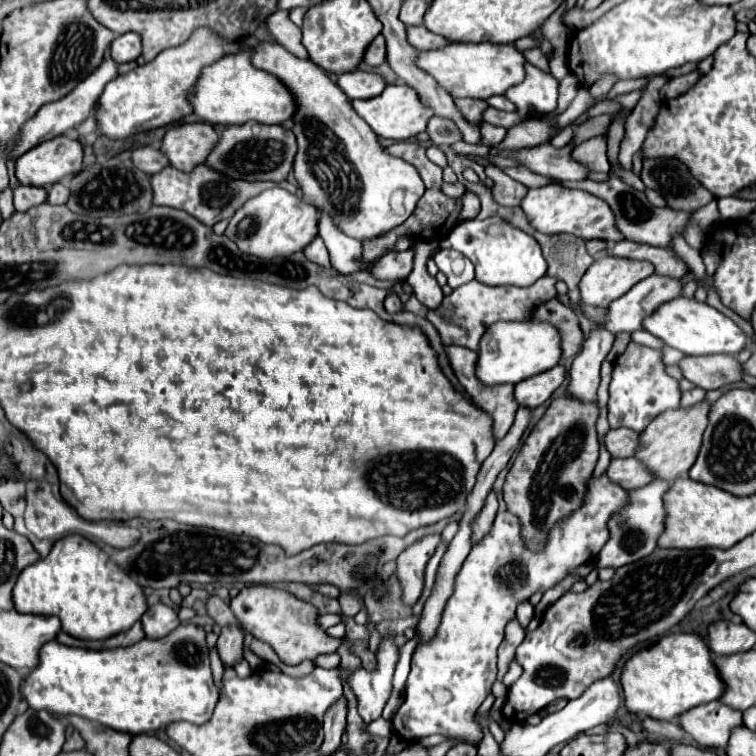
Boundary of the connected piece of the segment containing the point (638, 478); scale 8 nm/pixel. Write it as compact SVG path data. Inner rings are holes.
M612 457L606 475L610 477L610 481L618 483L626 491L638 489L638 487L642 487L654 479L650 475L650 471L646 467L642 467L642 463L636 461L634 457L626 457L626 459L614 459Z

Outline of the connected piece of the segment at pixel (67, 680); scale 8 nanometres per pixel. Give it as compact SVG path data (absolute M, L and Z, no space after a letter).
M180 625L162 639L142 639L130 647L104 651L76 649L58 641L48 641L40 649L40 663L26 673L20 691L32 709L44 709L54 719L78 715L130 735L158 731L172 721L190 721L202 725L212 717L218 701L218 687L214 685L208 659L206 633L198 625Z

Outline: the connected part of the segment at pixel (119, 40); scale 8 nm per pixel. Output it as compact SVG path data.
M124 33L116 37L110 45L116 63L130 63L142 55L142 39L136 33Z

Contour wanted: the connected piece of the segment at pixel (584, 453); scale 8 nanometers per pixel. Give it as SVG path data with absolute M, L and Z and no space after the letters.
M558 397L550 403L544 417L534 425L524 441L504 483L504 501L510 513L520 517L522 541L534 553L542 551L550 529L568 513L584 505L588 481L598 461L598 407L580 403L570 397Z

